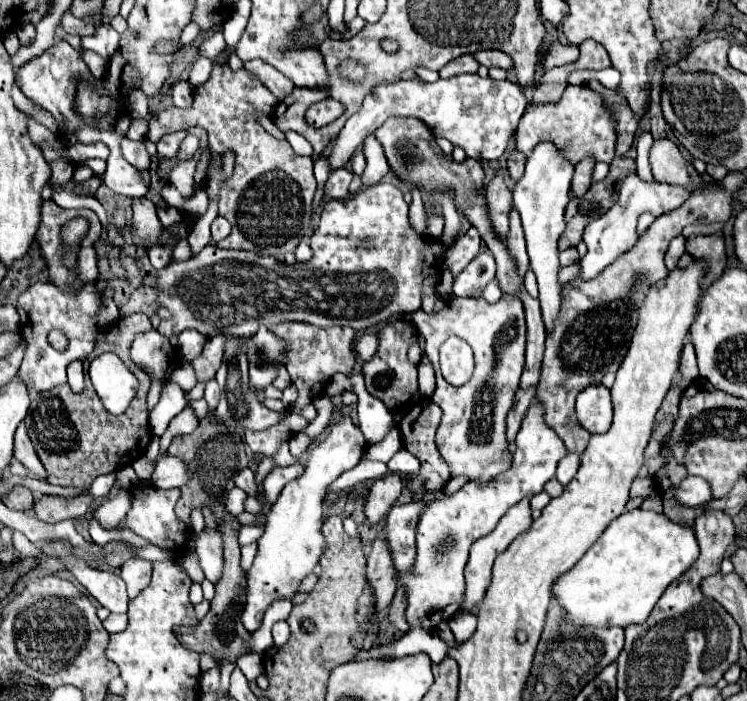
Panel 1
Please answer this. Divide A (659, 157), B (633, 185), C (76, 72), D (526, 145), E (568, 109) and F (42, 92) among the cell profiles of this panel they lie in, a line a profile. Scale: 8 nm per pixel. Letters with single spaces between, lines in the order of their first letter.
A
B
C F
D E

